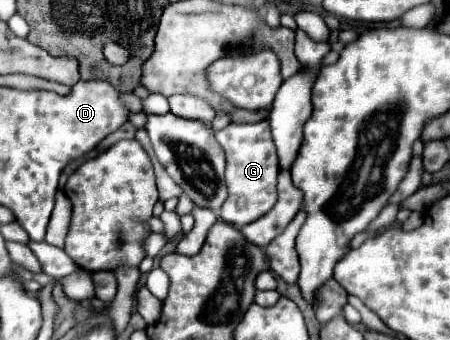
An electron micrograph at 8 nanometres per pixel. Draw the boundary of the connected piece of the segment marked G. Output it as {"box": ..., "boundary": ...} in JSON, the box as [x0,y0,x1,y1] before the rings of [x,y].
{"box":[216,121,280,227],"boundary":[[[268,121],[230,123],[228,127],[216,133],[216,139],[226,153],[226,185],[228,185],[228,199],[220,207],[220,217],[226,223],[242,227],[266,215],[278,201],[276,177],[280,173],[280,167],[276,147],[272,143]]]}

